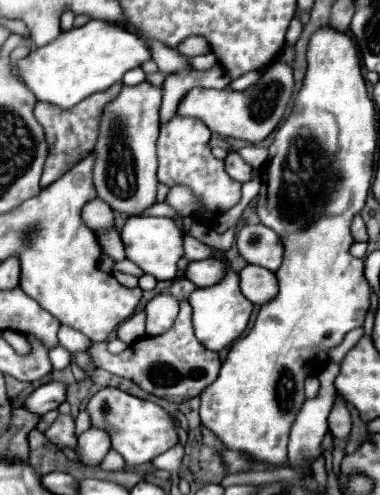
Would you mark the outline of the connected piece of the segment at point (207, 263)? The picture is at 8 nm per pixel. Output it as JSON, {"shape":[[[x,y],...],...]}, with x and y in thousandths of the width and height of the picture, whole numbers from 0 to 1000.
{"shape":[[[547,521],[547,525],[500,529],[500,537],[489,545],[489,562],[505,566],[516,578],[537,582],[537,578],[574,574],[595,549],[600,549],[600,533],[589,533],[589,525]]]}

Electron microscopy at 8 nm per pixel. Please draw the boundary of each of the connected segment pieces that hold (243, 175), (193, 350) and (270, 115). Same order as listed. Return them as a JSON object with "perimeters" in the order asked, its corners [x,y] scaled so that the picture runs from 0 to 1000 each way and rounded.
{"perimeters":[[[[600,311],[595,315],[595,347],[605,352],[605,360],[626,364],[626,368],[658,368],[668,360],[668,343],[632,319],[632,311]]],[[[489,606],[474,610],[474,634],[442,671],[400,683],[374,679],[347,691],[321,715],[289,715],[279,707],[279,691],[242,691],[226,711],[237,715],[253,743],[337,764],[358,772],[374,788],[437,804],[447,812],[484,812],[511,800],[526,800],[526,792],[574,764],[579,747],[579,719],[537,703],[511,679],[505,622]]],[[[721,125],[705,133],[705,170],[695,149],[674,170],[663,170],[663,178],[637,186],[605,182],[605,178],[589,178],[589,182],[511,178],[474,206],[468,230],[537,242],[558,267],[589,279],[621,279],[621,283],[647,283],[658,291],[674,291],[674,287],[689,287],[732,255],[768,190],[774,190],[768,137],[758,137],[742,125]]]]}

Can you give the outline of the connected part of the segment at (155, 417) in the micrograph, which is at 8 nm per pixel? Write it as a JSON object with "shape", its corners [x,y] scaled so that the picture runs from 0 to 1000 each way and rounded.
{"shape":[[[274,784],[274,788],[253,792],[237,804],[226,832],[237,840],[242,865],[263,865],[289,877],[295,909],[321,917],[321,925],[332,929],[332,941],[384,937],[400,925],[411,925],[416,917],[463,901],[463,893],[468,893],[458,844],[432,824],[421,824],[405,812],[368,808],[347,796],[332,796],[311,784]]]}

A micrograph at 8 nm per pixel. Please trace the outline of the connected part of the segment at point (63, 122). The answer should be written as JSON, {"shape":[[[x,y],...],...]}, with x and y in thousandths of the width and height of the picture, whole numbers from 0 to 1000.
{"shape":[[[300,170],[295,178],[284,178],[284,186],[258,186],[253,194],[216,202],[211,210],[200,210],[200,218],[184,218],[184,222],[163,222],[163,218],[147,218],[142,210],[121,210],[121,206],[95,206],[89,234],[111,251],[111,259],[121,267],[121,283],[132,291],[132,307],[126,307],[126,319],[116,331],[116,352],[105,360],[105,380],[132,376],[142,364],[153,364],[184,339],[195,339],[211,327],[211,319],[232,315],[247,303],[247,291],[258,283],[263,234],[274,226],[279,210],[289,210],[316,190],[316,178],[321,178],[321,170]]]}

